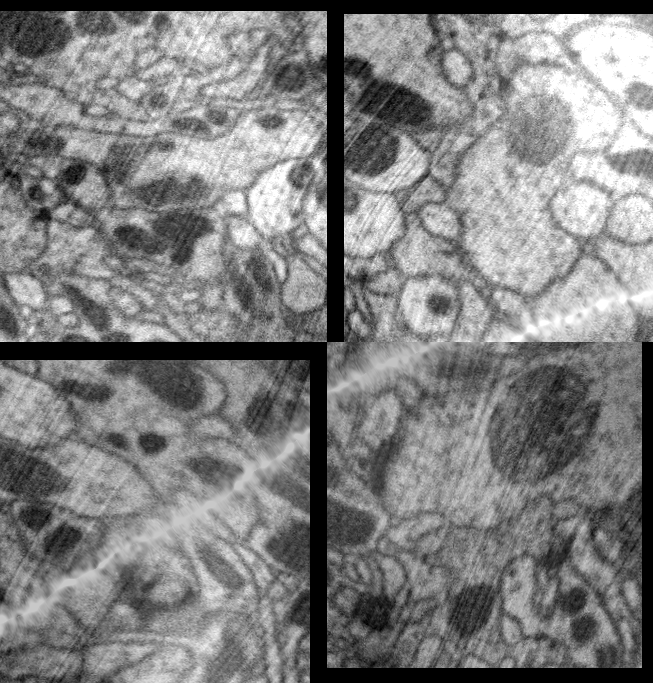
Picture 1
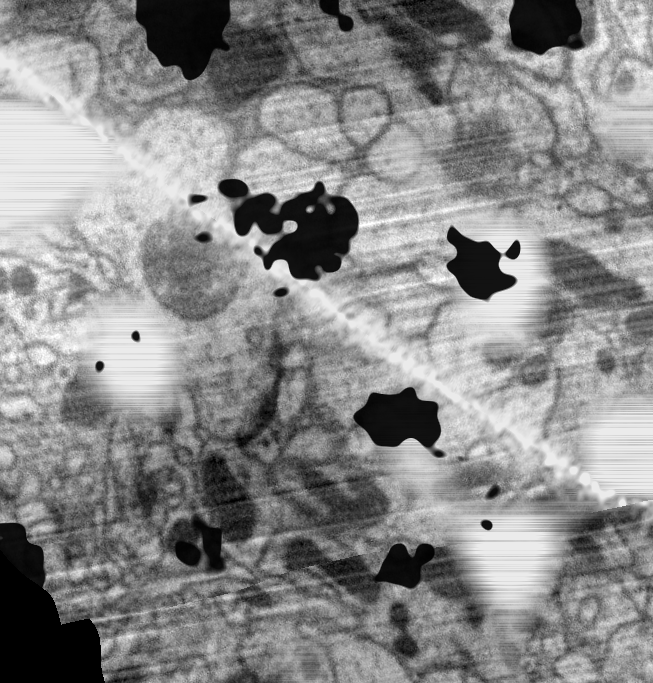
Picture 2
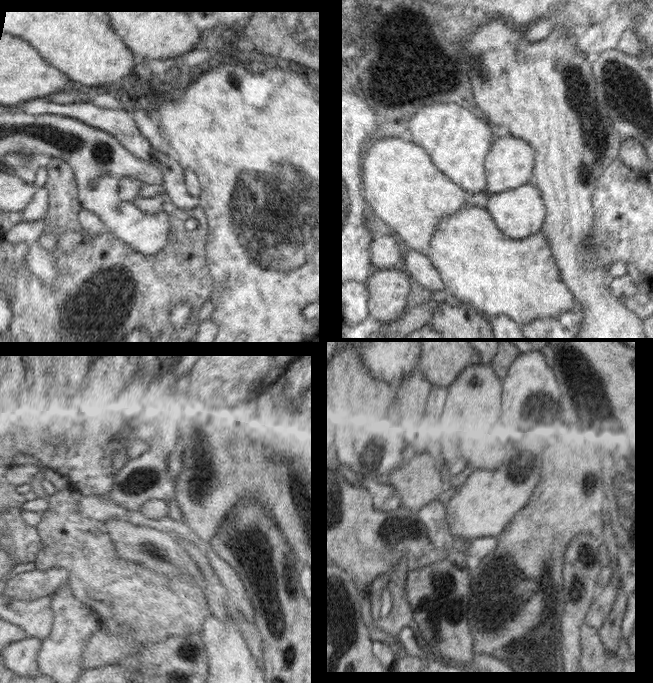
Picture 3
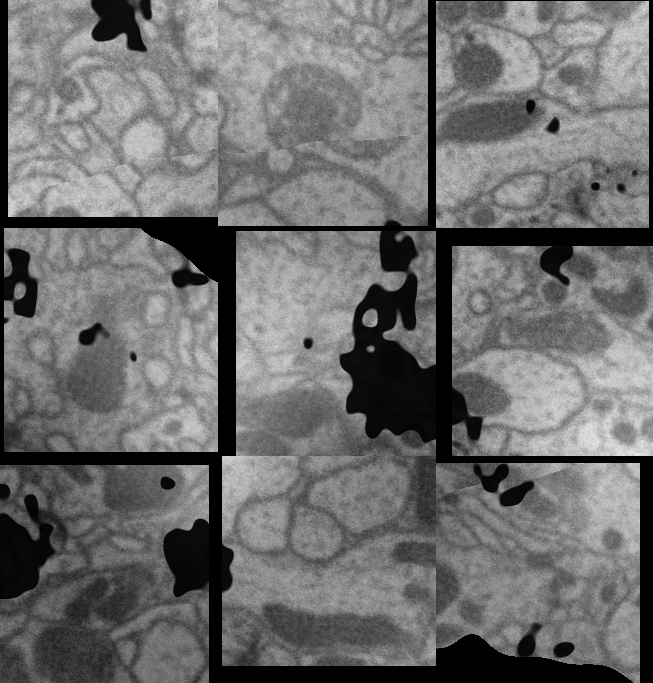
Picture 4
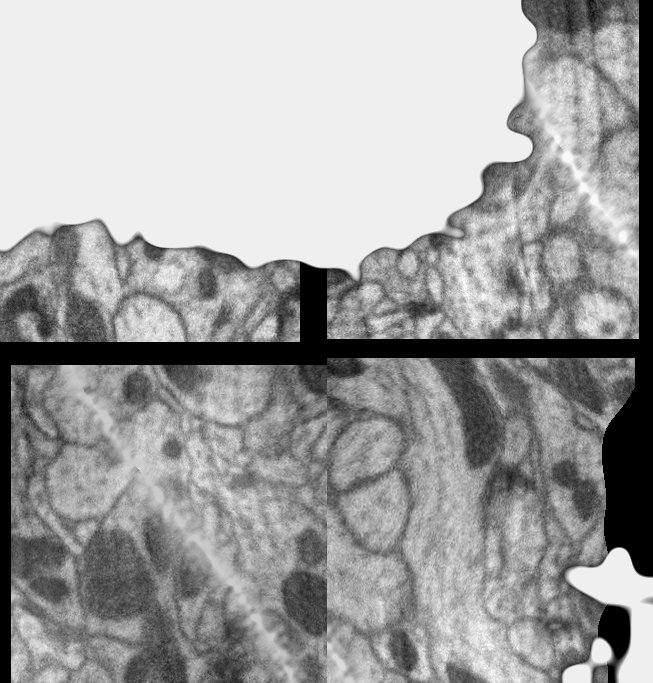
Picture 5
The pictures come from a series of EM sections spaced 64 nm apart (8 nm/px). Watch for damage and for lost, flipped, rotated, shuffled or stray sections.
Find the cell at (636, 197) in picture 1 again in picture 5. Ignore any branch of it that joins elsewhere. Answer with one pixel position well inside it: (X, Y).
(368, 446)

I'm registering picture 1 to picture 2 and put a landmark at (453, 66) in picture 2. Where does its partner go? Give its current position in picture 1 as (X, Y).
(625, 129)

